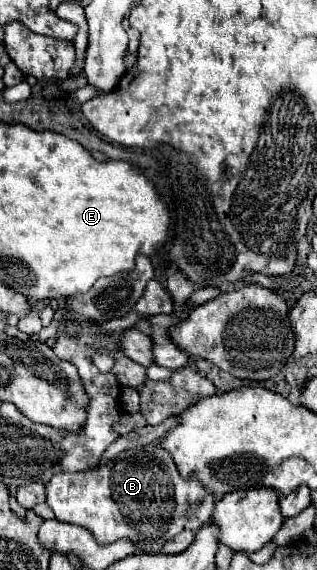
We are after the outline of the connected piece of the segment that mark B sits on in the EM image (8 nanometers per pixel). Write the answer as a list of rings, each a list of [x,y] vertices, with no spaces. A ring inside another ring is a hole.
[[[161,445],[125,451],[125,455],[119,455],[113,461],[105,465],[97,465],[87,471],[57,473],[47,483],[45,493],[47,493],[47,505],[53,509],[55,519],[87,527],[99,543],[113,543],[121,537],[131,539],[133,543],[139,545],[141,553],[161,553],[163,543],[175,537],[177,533],[181,533],[183,529],[187,531],[201,529],[205,523],[211,521],[217,503],[217,497],[205,491],[205,485],[197,481],[197,473],[191,473],[187,479],[183,479],[177,473],[177,465],[173,457],[169,457],[167,449],[163,449]]]

